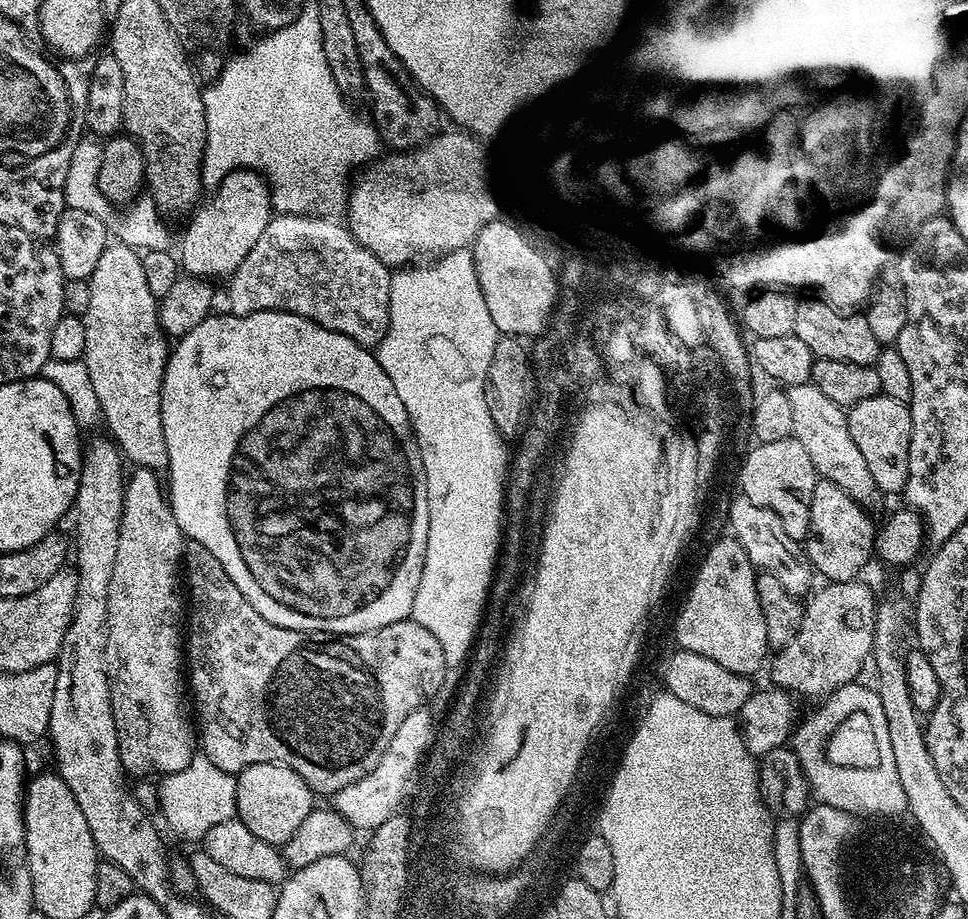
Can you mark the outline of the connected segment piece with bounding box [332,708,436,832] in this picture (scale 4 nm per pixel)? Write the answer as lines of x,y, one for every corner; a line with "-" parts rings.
421,708
407,715
402,725
398,726
397,733
390,740
390,746
382,754
375,770
336,792
332,798
332,802
336,804
335,813
358,832
371,832
396,814
403,807
402,802
411,794
415,784
417,787
423,760
435,738
435,728
427,709

